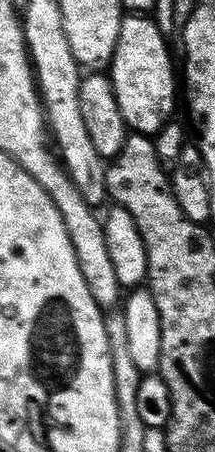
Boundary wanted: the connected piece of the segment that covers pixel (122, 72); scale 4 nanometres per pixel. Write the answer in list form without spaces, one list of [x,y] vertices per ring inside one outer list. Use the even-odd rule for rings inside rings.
[[[123,16],[114,58],[108,66],[108,76],[127,130],[153,135],[175,116],[176,65],[170,62],[170,49],[166,45],[169,45],[167,38],[163,37],[162,28],[153,16]]]

